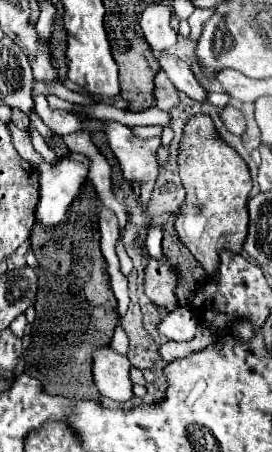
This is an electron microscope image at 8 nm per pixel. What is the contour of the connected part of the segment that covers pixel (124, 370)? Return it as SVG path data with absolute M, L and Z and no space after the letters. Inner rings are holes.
M100 348L94 350L94 384L98 386L100 394L116 400L116 402L128 402L134 398L134 384L130 380L130 360L112 348Z

